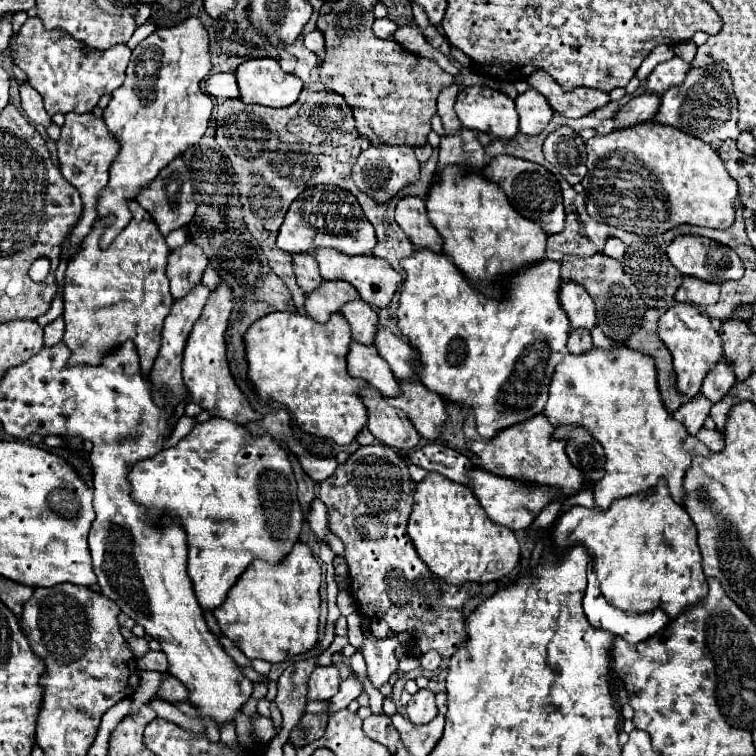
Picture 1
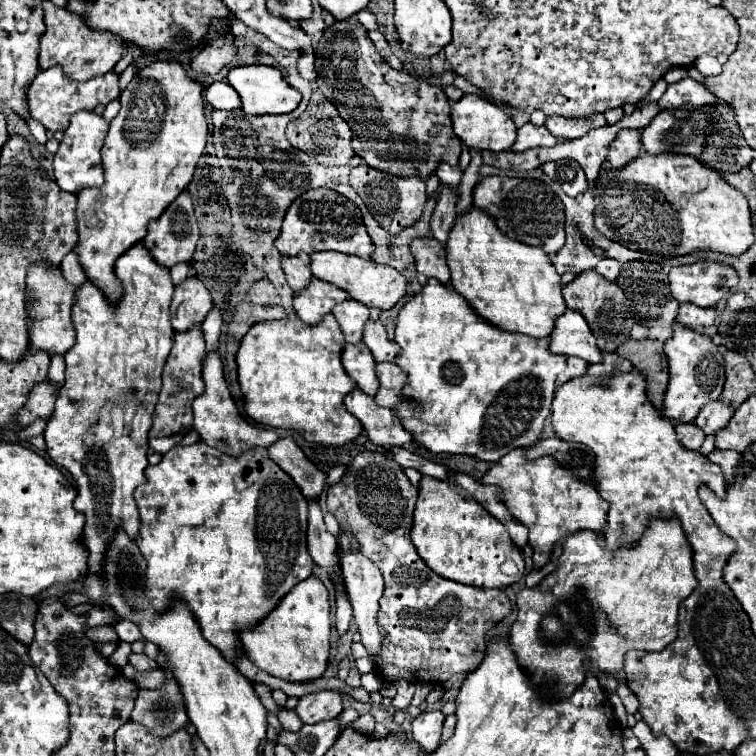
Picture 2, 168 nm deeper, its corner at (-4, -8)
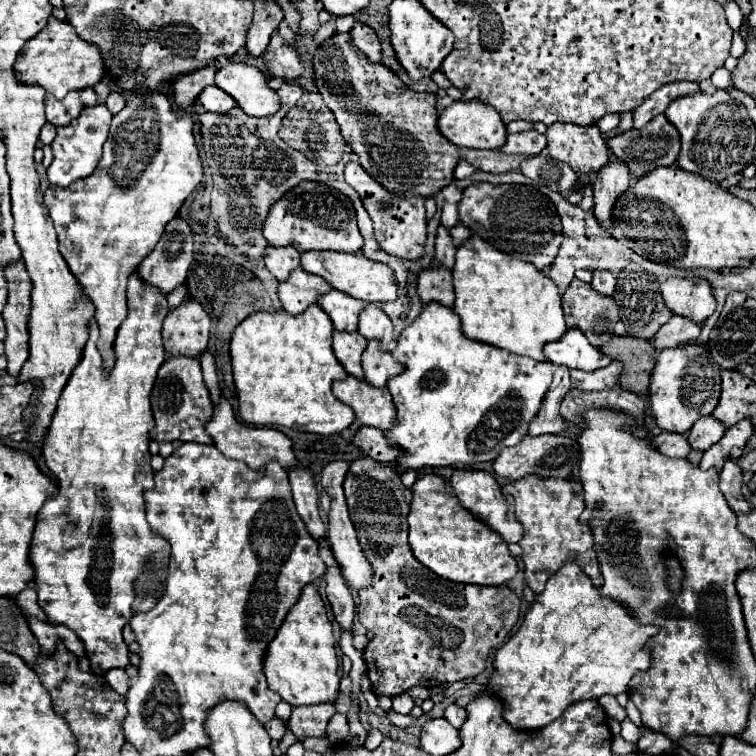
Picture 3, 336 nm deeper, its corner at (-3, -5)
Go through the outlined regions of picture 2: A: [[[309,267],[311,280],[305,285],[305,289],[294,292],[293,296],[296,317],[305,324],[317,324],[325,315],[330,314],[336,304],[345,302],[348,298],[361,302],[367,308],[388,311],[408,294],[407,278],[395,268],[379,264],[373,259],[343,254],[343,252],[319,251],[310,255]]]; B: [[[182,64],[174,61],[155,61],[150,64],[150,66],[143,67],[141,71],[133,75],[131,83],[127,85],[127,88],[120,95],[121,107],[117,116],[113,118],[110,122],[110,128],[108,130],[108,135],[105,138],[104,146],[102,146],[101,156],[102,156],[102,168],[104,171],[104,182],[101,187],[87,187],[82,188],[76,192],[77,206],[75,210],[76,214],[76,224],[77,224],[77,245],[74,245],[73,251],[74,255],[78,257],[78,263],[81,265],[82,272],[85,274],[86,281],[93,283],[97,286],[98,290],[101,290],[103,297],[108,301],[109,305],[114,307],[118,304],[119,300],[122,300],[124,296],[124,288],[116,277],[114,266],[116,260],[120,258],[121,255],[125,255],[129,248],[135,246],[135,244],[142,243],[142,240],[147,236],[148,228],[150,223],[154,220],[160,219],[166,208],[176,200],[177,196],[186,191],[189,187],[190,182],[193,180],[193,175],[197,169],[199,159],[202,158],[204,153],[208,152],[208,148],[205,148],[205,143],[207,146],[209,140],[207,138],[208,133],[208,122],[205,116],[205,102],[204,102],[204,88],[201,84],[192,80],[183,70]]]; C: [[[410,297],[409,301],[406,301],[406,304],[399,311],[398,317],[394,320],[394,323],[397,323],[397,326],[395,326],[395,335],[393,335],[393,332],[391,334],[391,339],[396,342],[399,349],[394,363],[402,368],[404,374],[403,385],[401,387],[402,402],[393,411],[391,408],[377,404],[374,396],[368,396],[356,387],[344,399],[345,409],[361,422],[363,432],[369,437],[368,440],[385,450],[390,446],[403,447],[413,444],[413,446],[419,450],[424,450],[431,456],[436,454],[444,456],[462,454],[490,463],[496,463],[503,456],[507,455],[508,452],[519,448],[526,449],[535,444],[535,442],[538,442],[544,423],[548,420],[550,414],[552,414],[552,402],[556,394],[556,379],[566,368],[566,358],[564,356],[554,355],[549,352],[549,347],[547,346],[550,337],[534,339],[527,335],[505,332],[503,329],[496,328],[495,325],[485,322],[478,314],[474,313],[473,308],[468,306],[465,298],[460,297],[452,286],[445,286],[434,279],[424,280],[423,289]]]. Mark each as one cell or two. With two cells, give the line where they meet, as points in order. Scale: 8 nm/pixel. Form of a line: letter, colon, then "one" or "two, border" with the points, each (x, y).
A: two, border (312, 277), (318, 277), (337, 285), (349, 297)
B: one
C: two, border (394, 411), (394, 414), (411, 434), (412, 443)

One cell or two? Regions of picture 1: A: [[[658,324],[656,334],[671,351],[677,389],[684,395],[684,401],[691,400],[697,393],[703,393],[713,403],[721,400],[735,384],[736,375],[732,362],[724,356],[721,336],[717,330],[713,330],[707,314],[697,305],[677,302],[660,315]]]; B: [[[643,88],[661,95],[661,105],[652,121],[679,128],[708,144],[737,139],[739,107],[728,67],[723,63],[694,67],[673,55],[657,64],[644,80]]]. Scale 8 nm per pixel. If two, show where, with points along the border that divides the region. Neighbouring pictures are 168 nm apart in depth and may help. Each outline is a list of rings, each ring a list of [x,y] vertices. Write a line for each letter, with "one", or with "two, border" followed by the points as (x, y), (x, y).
A: two, border (723, 354), (704, 375), (699, 389), (700, 392)
B: two, border (690, 65), (681, 82), (671, 85), (661, 95)

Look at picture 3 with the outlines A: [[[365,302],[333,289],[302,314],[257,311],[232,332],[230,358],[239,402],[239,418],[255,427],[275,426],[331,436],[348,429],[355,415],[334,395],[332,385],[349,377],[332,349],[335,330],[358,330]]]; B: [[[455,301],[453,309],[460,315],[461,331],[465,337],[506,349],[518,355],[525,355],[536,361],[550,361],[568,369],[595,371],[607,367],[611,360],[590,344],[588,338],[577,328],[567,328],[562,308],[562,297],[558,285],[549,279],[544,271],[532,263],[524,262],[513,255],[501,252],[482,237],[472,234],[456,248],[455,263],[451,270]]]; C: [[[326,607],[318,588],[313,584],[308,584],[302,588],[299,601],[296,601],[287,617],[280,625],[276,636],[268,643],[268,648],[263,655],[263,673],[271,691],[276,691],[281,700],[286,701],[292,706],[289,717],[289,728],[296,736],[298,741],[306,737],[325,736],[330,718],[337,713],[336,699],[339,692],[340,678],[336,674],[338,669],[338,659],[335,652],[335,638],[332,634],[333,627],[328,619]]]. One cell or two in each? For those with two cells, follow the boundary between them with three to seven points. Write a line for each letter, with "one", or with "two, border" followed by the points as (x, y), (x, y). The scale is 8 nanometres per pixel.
A: two, border (316, 304), (329, 317), (335, 329)
B: two, border (567, 328), (558, 339), (551, 340), (543, 346), (542, 351), (546, 360)
C: two, border (335, 702), (321, 701), (292, 706)

